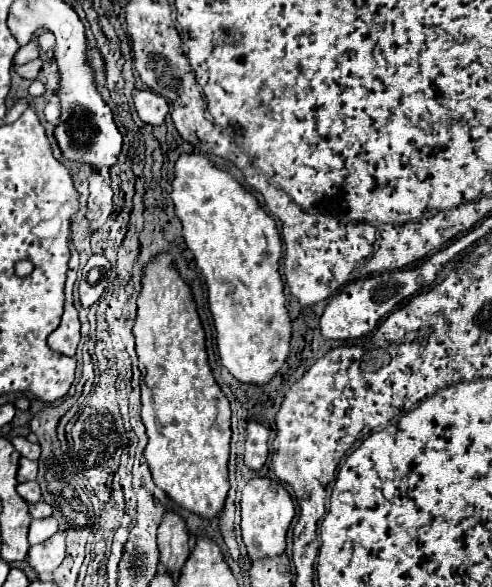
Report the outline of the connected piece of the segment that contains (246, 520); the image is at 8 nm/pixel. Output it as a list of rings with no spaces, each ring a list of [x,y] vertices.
[[[267,477],[251,479],[245,485],[241,497],[241,531],[243,531],[243,543],[247,547],[249,559],[257,561],[257,559],[273,559],[283,555],[287,529],[293,517],[295,517],[295,505],[283,485]]]

